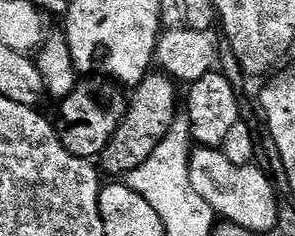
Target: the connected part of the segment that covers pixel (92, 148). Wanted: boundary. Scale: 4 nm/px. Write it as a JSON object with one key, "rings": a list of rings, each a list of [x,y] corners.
{"rings":[[[87,77],[80,80],[71,95],[61,102],[59,119],[55,124],[61,142],[71,155],[96,160],[111,141],[128,109],[128,96],[122,86],[108,78]]]}

